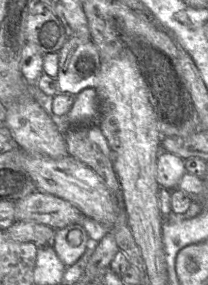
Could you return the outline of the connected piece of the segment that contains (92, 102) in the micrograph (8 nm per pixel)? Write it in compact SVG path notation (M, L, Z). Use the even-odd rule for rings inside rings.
M86 88L75 96L70 111L60 117L53 115L54 123L62 134L77 125L99 122L99 103L95 88Z

